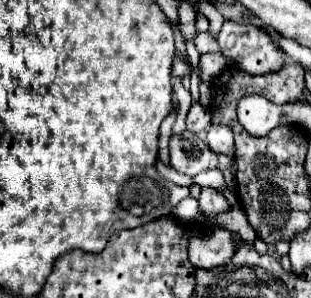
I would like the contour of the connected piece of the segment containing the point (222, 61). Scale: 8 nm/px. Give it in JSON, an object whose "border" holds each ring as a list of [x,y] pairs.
{"border":[[[220,52],[218,54],[202,54],[200,64],[198,64],[198,76],[204,82],[212,82],[216,78],[216,74],[222,72],[222,68],[226,68],[226,58]]]}

